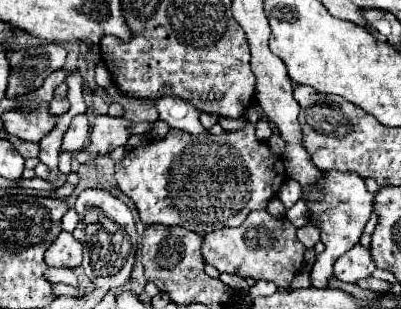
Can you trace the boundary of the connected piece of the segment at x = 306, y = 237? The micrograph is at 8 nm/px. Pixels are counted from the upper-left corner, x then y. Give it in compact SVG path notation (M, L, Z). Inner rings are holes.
M308 223L308 225L304 225L304 227L298 229L298 239L300 239L300 243L302 243L306 249L312 249L312 247L320 241L320 231L318 231L316 225Z

